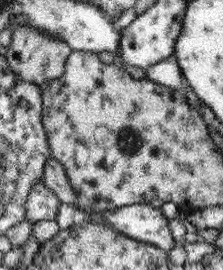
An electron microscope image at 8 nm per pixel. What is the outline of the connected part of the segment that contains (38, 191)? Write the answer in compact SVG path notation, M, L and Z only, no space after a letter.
M42 182L36 183L30 189L28 201L24 205L26 208L26 219L33 223L55 220L60 203L60 198L50 188L46 187Z

